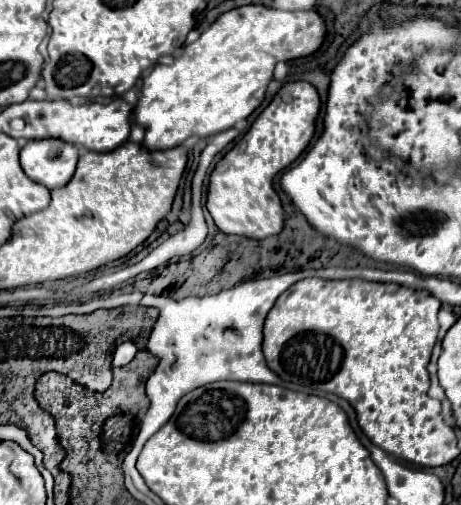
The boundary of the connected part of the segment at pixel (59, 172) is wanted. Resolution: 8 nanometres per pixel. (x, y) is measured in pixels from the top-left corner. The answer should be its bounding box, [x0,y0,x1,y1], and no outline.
[21,138,77,188]

